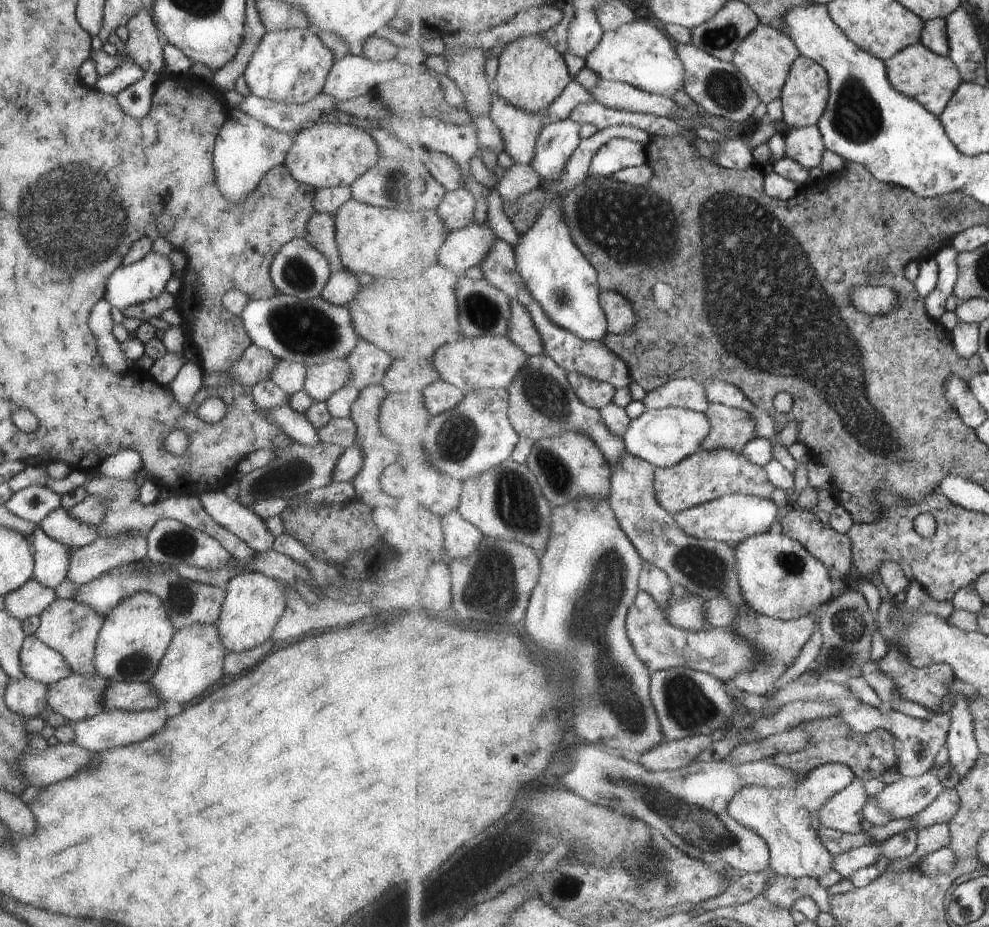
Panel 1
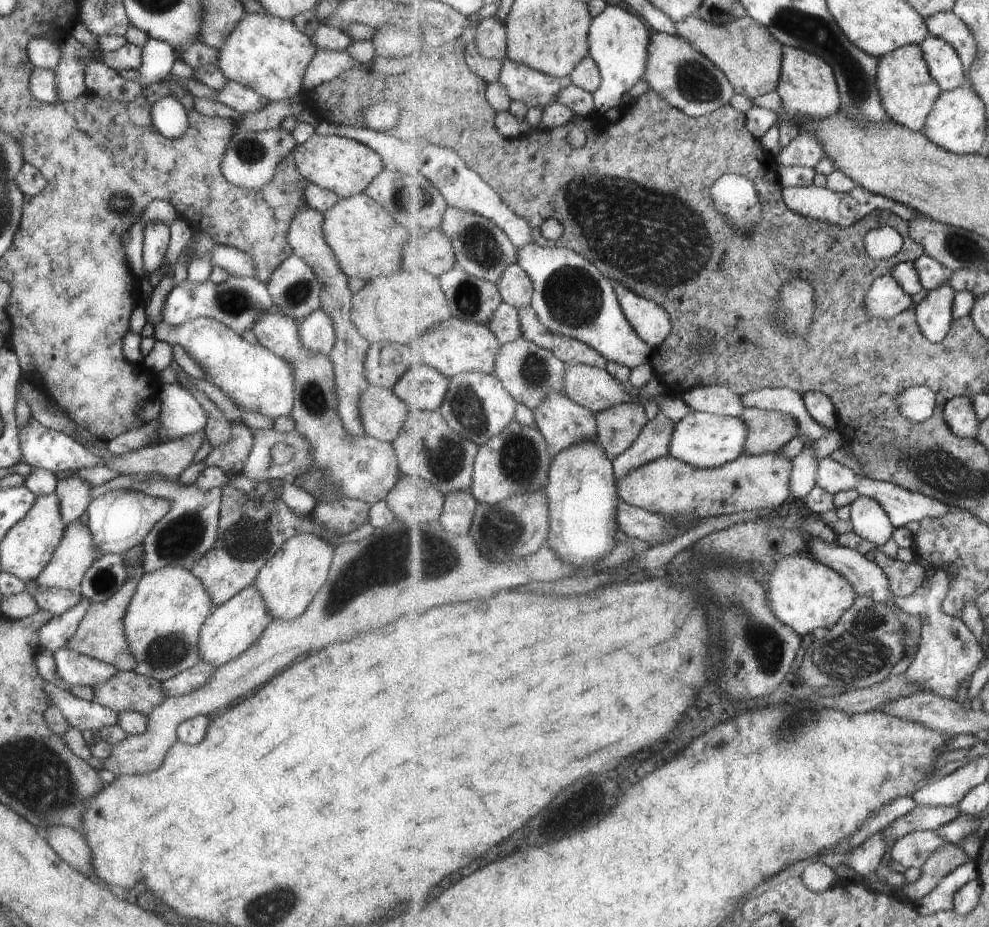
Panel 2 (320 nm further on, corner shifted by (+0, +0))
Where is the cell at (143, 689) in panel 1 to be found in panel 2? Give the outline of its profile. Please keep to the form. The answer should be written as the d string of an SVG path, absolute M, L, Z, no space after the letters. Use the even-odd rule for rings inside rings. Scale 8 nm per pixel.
M199 661L160 683L164 698L186 695L203 686L216 669L215 665Z

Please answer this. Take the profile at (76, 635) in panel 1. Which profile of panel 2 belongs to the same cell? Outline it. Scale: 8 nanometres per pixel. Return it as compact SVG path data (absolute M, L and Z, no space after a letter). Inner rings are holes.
M133 563L126 570L124 583L113 596L98 603L90 603L77 625L75 634L68 638L65 647L76 653L102 660L107 664L113 665L118 671L132 671L136 662L134 661L134 656L130 653L124 635L122 618L142 574L142 564Z

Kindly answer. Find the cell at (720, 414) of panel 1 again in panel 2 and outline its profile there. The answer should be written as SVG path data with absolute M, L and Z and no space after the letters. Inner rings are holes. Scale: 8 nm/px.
M747 407L741 418L750 428L744 450L750 455L784 450L800 434L797 419L789 413Z

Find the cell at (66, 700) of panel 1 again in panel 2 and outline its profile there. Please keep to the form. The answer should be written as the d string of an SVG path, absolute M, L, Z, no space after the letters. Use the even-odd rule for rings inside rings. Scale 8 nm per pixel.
M117 671L109 680L93 688L93 700L114 713L137 711L148 715L165 699L158 680L133 671Z

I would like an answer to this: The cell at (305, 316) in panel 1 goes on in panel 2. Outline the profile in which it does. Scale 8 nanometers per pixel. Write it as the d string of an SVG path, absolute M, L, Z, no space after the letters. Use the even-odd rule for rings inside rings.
M229 275L225 281L216 284L209 279L205 282L196 283L185 278L165 295L160 320L171 326L177 326L186 320L207 317L222 322L237 334L241 334L243 330L251 328L253 321L256 321L257 314L265 311L280 313L278 307L273 304L265 284L253 276Z

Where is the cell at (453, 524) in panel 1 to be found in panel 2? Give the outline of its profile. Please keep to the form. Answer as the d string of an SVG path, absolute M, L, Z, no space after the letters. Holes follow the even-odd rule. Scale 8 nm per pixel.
M471 491L459 492L459 494L449 493L444 497L444 511L439 520L440 523L452 535L466 535L472 528L478 500Z

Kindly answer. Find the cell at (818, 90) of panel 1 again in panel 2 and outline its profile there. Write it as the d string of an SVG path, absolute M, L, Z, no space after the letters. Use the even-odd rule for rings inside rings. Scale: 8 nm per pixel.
M784 46L781 72L780 84L777 87L781 104L792 117L800 118L801 127L803 121L832 117L832 114L842 108L840 86L836 74L824 58L802 48Z

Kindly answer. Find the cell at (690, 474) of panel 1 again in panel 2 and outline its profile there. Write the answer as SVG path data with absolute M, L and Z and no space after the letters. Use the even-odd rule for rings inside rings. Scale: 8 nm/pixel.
M783 452L750 455L743 453L737 460L716 469L698 469L674 456L666 456L640 466L626 477L616 478L620 502L649 512L672 516L681 513L699 518L779 508L793 498L790 482L793 461Z

